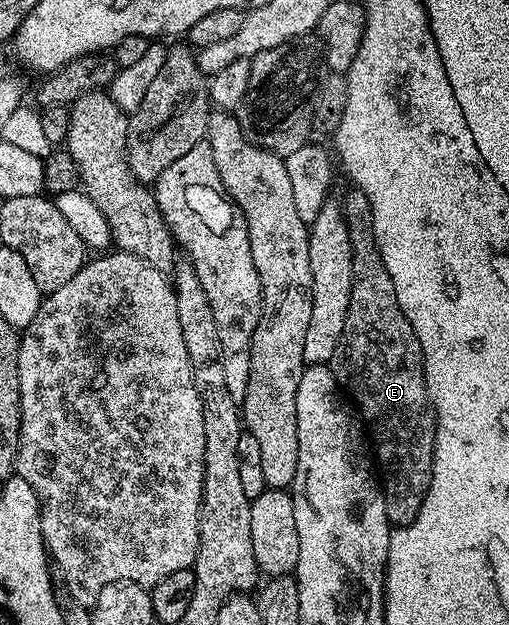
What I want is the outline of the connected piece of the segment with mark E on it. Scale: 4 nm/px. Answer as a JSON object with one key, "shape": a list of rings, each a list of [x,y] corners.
{"shape":[[[351,188],[347,195],[342,195],[341,201],[345,224],[349,228],[349,244],[353,248],[353,288],[349,296],[349,312],[345,316],[345,332],[341,332],[337,352],[329,365],[335,374],[335,381],[345,388],[346,393],[347,390],[351,393],[350,401],[359,405],[358,413],[369,431],[369,438],[373,443],[373,458],[381,475],[387,518],[392,527],[405,528],[410,522],[414,522],[417,512],[421,512],[425,496],[431,491],[435,463],[436,407],[431,405],[431,397],[427,394],[421,344],[405,312],[401,312],[401,304],[397,304],[393,280],[381,260],[381,252],[373,232],[373,208],[369,208],[369,196],[365,196],[365,192],[357,188]]]}

